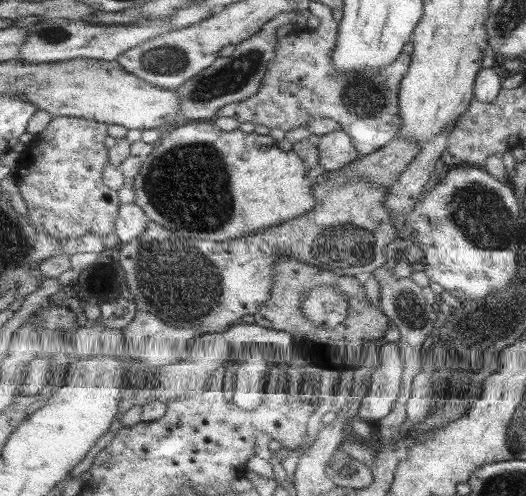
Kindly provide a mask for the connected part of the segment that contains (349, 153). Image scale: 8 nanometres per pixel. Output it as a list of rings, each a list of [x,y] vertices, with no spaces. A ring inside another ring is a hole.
[[[342,129],[325,134],[319,139],[319,164],[328,172],[338,171],[344,165],[356,162],[361,156],[351,135]]]

